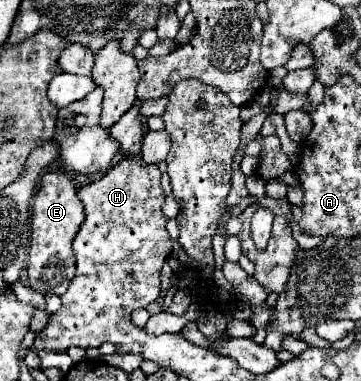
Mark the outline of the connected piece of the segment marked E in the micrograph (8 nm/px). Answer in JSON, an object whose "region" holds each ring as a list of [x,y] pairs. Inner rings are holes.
{"region":[[[45,173],[39,185],[37,195],[33,197],[33,237],[29,247],[29,283],[31,289],[35,289],[41,295],[55,293],[63,295],[75,277],[75,255],[71,249],[71,243],[85,221],[85,209],[83,203],[77,199],[75,185],[71,179],[61,173]]]}

